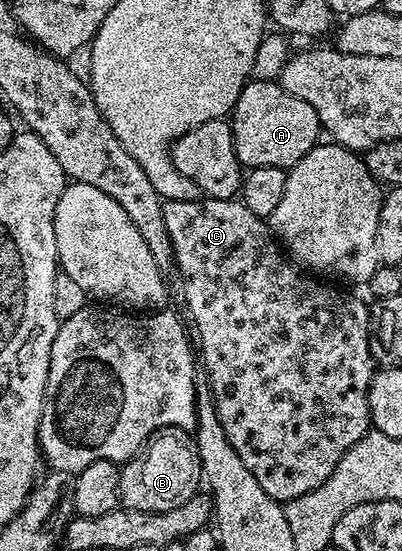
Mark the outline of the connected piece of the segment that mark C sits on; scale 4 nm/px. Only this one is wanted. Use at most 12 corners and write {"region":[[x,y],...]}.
{"region":[[164,201],[222,431],[287,503],[370,431],[369,306]]}

